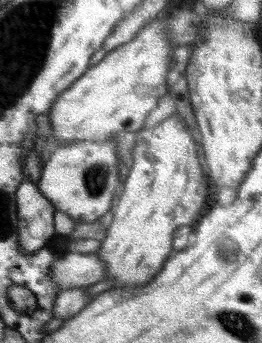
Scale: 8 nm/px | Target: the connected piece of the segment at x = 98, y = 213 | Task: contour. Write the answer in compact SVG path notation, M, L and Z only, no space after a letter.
M115 139L109 141L80 140L60 145L43 165L41 179L37 181L39 192L50 201L55 211L64 211L78 224L96 222L111 208L112 196L118 189L117 147Z

